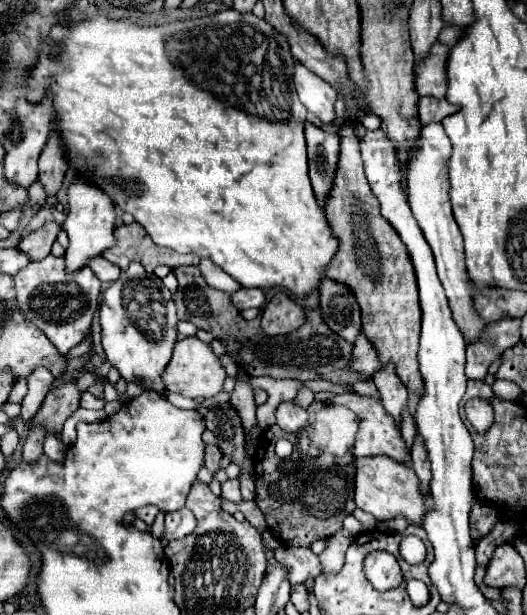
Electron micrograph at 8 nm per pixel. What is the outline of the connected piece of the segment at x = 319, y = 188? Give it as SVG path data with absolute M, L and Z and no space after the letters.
M304 123L306 145L308 145L308 163L310 163L310 181L320 205L324 205L324 197L332 187L332 169L336 167L336 153L340 137L328 135L324 129Z

